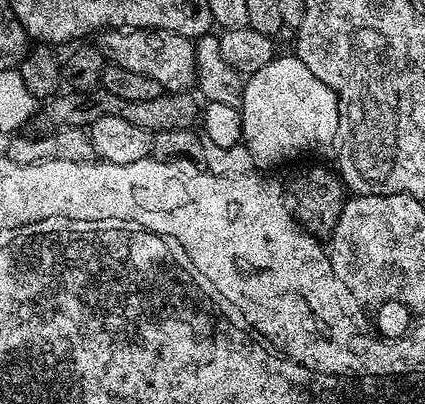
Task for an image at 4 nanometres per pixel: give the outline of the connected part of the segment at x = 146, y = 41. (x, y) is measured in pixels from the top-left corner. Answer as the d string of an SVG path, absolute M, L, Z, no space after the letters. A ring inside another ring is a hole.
M124 28L102 31L98 38L99 50L110 65L129 68L129 72L141 72L145 76L153 76L153 80L157 80L157 84L161 84L166 93L182 94L196 85L195 42L184 34L175 34L172 30Z

